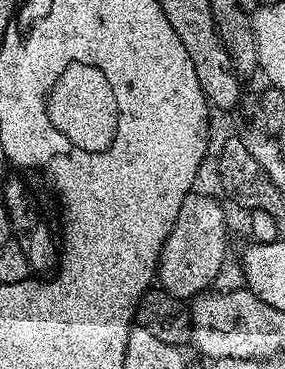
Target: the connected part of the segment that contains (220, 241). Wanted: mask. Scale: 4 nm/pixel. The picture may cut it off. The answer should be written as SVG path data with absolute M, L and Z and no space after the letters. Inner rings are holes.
M199 193L188 194L181 204L181 212L177 212L177 224L173 224L173 232L169 232L161 248L157 271L158 285L175 298L184 300L210 291L227 258L227 214L217 199Z

